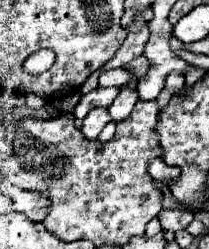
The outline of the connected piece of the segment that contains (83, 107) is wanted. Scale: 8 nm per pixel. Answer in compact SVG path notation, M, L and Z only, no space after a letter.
M97 87L97 89L93 89L91 93L87 93L87 95L81 97L81 101L75 107L73 115L77 119L83 119L93 107L109 107L111 101L119 95L119 91L121 91L119 87Z

